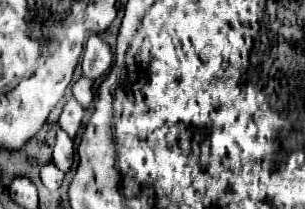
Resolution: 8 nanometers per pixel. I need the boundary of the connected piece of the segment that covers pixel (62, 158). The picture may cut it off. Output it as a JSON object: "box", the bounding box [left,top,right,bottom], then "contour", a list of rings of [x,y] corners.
{"box":[53,129,73,173],"contour":[[[61,129],[57,131],[57,143],[55,143],[55,149],[53,149],[53,163],[63,173],[67,173],[71,169],[71,165],[73,165],[73,141]]]}

